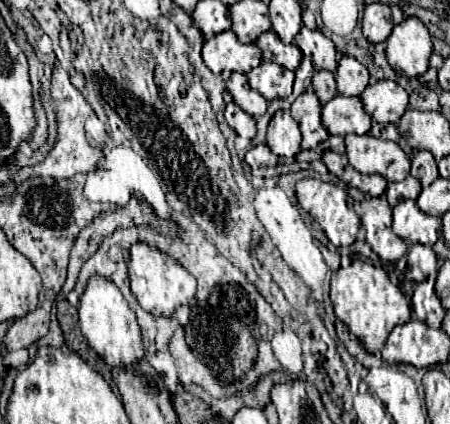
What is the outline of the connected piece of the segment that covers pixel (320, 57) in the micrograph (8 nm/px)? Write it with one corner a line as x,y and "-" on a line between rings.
301,27
299,35
295,37
295,43
301,51
309,49
311,51
311,63
313,67
325,69
325,71
335,71
337,69
337,49
331,39
327,39
319,29
311,31
307,27

